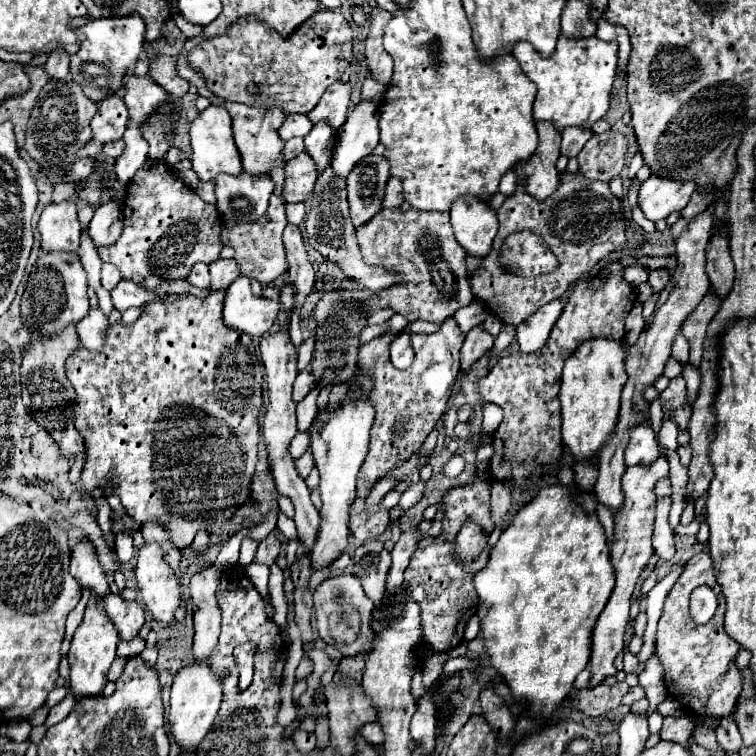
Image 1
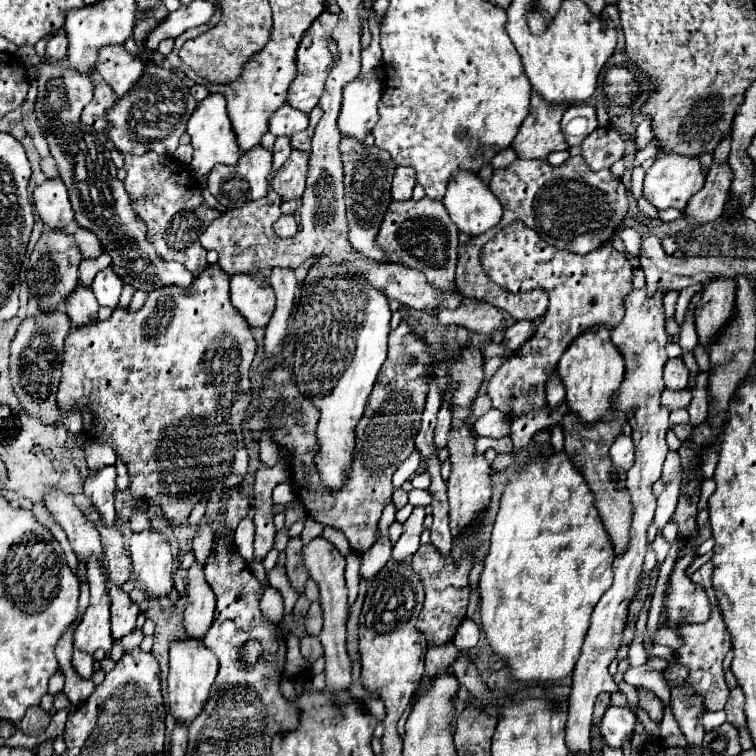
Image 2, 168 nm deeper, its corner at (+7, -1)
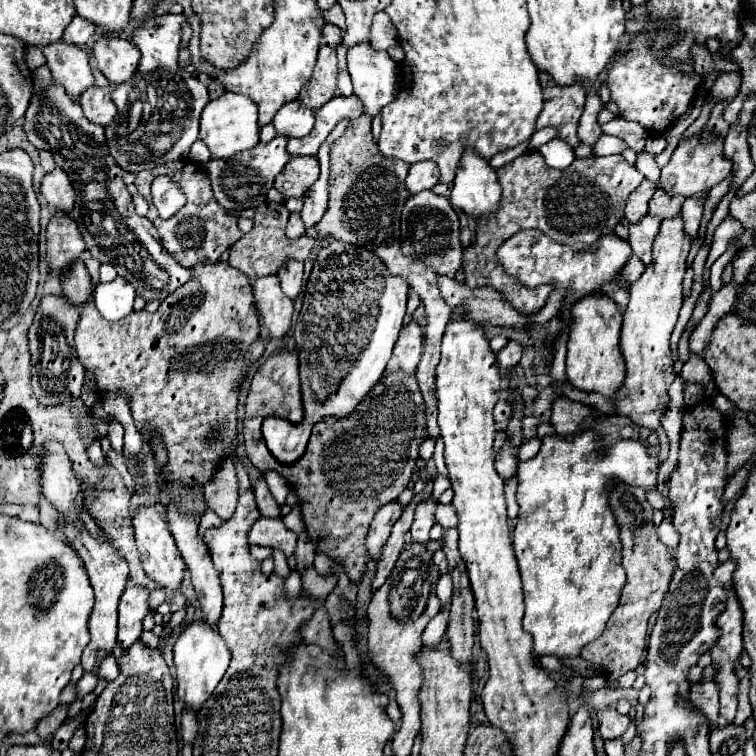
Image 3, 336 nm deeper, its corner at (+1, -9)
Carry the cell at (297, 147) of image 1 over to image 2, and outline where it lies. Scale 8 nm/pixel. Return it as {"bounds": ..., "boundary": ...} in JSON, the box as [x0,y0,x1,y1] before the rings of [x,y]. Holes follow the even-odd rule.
{"bounds":[273,137,291,171],"boundary":[[[277,137],[275,147],[273,147],[273,171],[277,171],[289,155],[291,155],[289,137]]]}

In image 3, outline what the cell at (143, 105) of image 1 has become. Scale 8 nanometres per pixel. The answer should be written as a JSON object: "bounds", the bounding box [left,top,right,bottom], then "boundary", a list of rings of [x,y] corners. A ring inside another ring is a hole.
{"bounds":[93,35,139,85],"boundary":[[[101,35],[93,45],[93,55],[99,71],[111,81],[111,85],[127,81],[139,65],[139,49],[135,49],[129,39],[117,35]]]}

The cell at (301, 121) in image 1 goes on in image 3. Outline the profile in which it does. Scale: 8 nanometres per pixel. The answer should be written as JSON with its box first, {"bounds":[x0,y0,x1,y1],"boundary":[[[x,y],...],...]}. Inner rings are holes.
{"bounds":[273,99,315,137],"boundary":[[[297,99],[285,103],[273,119],[277,133],[283,133],[287,137],[305,137],[313,129],[313,123],[315,123],[313,111],[301,105]]]}

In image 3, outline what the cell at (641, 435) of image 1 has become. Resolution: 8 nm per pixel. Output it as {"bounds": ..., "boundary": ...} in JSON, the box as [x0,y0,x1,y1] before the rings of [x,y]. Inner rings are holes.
{"bounds":[513,429,657,659],"boundary":[[[589,429],[567,437],[545,435],[541,439],[537,457],[519,463],[521,483],[517,487],[517,503],[521,511],[513,531],[513,549],[523,579],[523,629],[533,637],[535,655],[555,655],[559,659],[575,657],[581,653],[583,645],[603,635],[611,613],[619,605],[619,597],[625,585],[619,525],[609,503],[603,503],[603,495],[607,495],[617,483],[653,489],[657,485],[657,473],[657,457],[649,457],[641,443],[617,441],[611,447],[603,447],[601,437]]]}

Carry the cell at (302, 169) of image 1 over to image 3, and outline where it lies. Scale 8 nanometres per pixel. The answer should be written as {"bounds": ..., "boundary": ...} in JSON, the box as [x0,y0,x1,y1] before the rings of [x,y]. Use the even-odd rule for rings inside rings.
{"bounds":[275,157,319,197],"boundary":[[[291,157],[285,169],[275,177],[275,189],[289,197],[303,197],[307,189],[319,179],[317,157]]]}

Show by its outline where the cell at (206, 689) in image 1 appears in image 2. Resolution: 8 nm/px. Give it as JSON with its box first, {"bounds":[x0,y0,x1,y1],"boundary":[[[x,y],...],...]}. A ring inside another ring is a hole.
{"bounds":[167,639,217,725],"boundary":[[[193,639],[177,641],[171,645],[169,653],[169,677],[167,677],[167,697],[171,715],[179,725],[187,725],[201,715],[209,699],[211,685],[217,675],[217,657],[201,643]]]}

